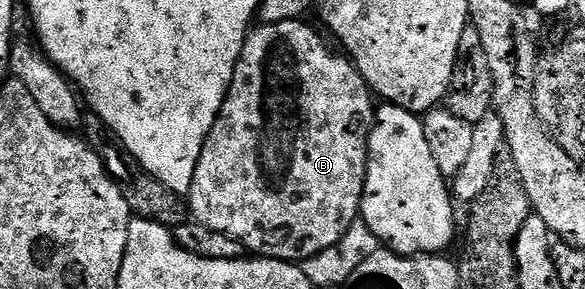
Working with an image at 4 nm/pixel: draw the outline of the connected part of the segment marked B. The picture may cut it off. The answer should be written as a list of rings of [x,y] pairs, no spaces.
[[[293,18],[287,22],[267,22],[251,29],[240,52],[240,60],[236,64],[236,72],[232,76],[232,84],[226,93],[222,110],[214,121],[212,132],[206,137],[206,143],[202,145],[200,160],[196,164],[196,176],[192,176],[188,210],[193,221],[204,224],[204,228],[212,228],[212,232],[224,232],[224,236],[232,236],[232,240],[255,255],[295,264],[301,264],[307,258],[324,252],[324,248],[332,248],[332,244],[336,244],[336,240],[348,232],[350,225],[359,221],[366,183],[366,161],[370,159],[370,130],[374,127],[376,98],[354,63],[341,53],[338,54],[333,54],[326,47],[325,40],[306,20]]]

